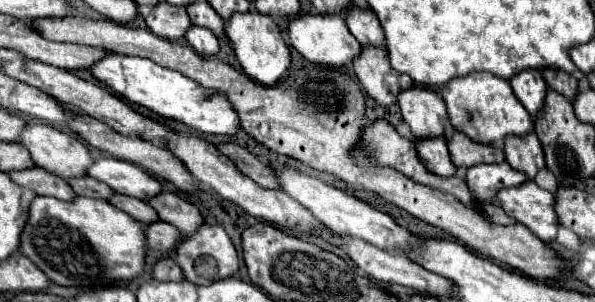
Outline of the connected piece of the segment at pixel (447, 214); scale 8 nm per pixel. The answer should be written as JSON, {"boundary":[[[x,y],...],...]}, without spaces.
{"boundary":[[[43,18],[43,20],[31,20],[31,26],[41,32],[41,36],[55,40],[55,42],[73,42],[73,44],[85,44],[85,46],[99,46],[115,54],[125,56],[139,56],[149,58],[159,66],[177,70],[203,88],[225,92],[235,106],[241,128],[251,134],[253,138],[267,146],[271,152],[295,158],[319,172],[333,174],[341,178],[343,182],[365,188],[369,192],[375,192],[383,200],[399,206],[401,210],[413,214],[415,218],[433,224],[447,234],[455,236],[465,246],[473,248],[485,258],[493,258],[501,264],[507,264],[531,278],[537,280],[553,280],[561,274],[561,260],[557,254],[547,248],[529,228],[521,224],[511,226],[499,226],[489,220],[485,220],[479,212],[475,212],[469,206],[463,206],[453,198],[453,194],[445,194],[443,190],[433,190],[429,186],[417,184],[405,174],[393,170],[391,166],[383,168],[361,168],[353,162],[351,152],[357,146],[361,138],[361,130],[367,126],[365,122],[365,96],[361,92],[361,86],[349,76],[343,74],[339,68],[331,66],[317,66],[307,64],[295,72],[289,72],[289,76],[275,86],[263,86],[249,78],[245,72],[235,70],[233,66],[213,58],[203,58],[197,54],[191,46],[171,42],[165,38],[159,38],[151,34],[149,30],[135,30],[127,26],[119,26],[109,20],[87,20],[87,18]]]}

